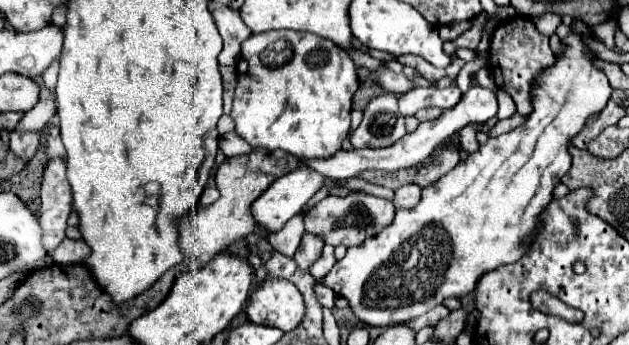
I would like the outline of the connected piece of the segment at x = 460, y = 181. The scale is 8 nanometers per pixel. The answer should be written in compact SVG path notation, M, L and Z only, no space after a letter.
M576 21L574 35L562 39L568 49L556 59L554 67L544 69L536 77L532 95L534 111L526 117L526 123L500 137L490 137L476 153L470 153L466 161L460 161L448 175L442 175L436 183L422 189L422 199L414 209L398 209L394 221L378 235L366 239L362 245L348 247L344 259L336 261L336 267L320 279L336 295L342 295L354 315L374 327L400 325L414 317L420 317L440 305L448 297L464 297L474 291L482 273L518 261L526 251L532 235L538 227L540 211L552 201L552 189L570 169L568 145L570 139L584 127L592 113L600 113L612 93L606 75L590 65L590 55L580 33L588 33L584 21Z

